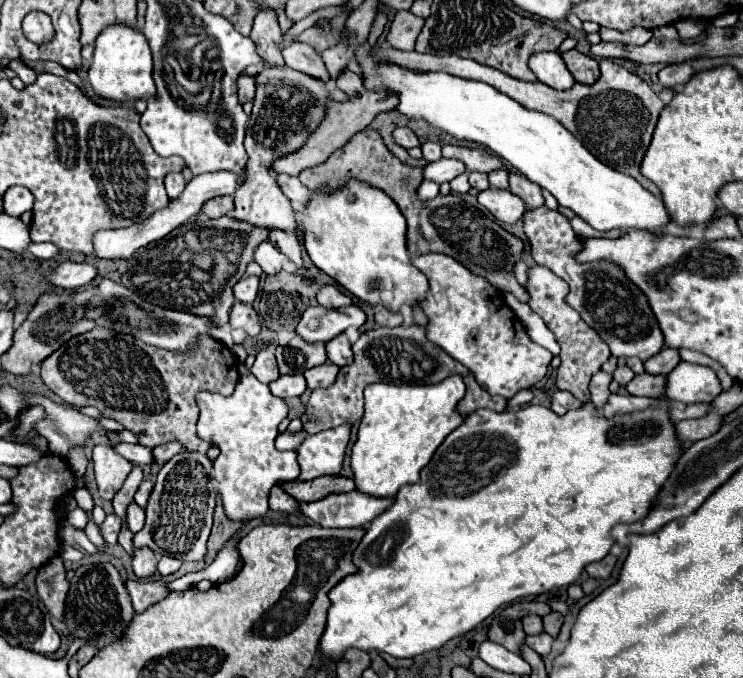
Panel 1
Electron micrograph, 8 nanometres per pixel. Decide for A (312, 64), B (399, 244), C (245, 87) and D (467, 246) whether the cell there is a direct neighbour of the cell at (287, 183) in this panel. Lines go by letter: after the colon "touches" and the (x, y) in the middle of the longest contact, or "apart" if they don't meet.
A: apart
B: touches (307, 201)
C: apart
D: touches (304, 184)

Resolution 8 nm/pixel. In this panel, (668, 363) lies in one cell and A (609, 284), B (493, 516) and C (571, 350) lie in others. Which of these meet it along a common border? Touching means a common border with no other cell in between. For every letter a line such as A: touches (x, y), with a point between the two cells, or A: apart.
A: touches (654, 354)
B: touches (673, 367)
C: apart

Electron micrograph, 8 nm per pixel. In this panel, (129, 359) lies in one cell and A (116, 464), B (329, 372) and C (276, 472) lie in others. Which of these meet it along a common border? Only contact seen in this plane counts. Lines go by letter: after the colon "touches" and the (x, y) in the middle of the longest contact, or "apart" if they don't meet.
A: apart
B: apart
C: touches (198, 407)

